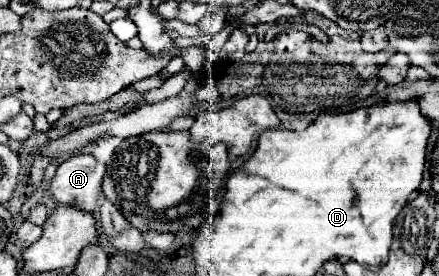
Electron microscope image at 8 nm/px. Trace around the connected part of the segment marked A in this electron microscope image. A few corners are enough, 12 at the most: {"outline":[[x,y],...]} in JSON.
{"outline":[[75,153],[59,163],[49,191],[61,205],[97,213],[105,165]]}

